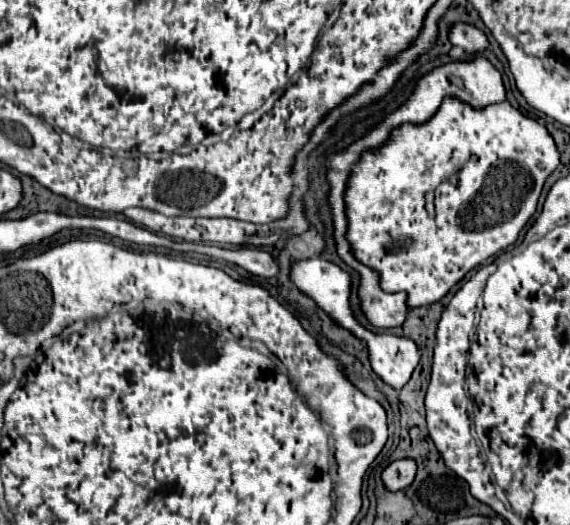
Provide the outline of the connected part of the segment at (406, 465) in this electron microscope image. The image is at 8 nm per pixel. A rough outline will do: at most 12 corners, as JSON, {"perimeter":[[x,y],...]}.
{"perimeter":[[400,459],[390,463],[382,481],[390,491],[412,485],[416,461]]}

